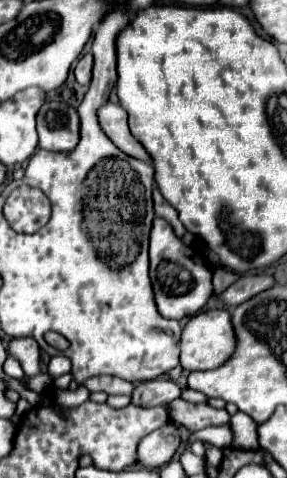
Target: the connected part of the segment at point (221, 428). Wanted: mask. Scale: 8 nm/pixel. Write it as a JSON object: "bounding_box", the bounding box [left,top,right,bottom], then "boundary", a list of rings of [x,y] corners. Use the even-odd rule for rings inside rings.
{"bounding_box":[187,423,234,447],"boundary":[[[230,423],[226,425],[214,425],[214,427],[208,427],[208,429],[202,429],[198,433],[192,433],[187,446],[192,445],[194,441],[210,441],[212,445],[216,447],[228,447],[232,443],[234,435],[232,435],[232,429],[230,429]]]}

